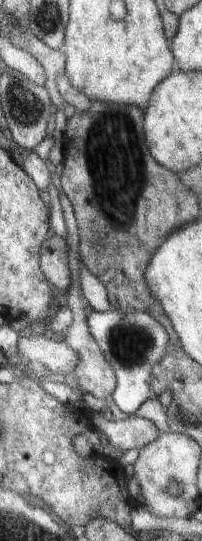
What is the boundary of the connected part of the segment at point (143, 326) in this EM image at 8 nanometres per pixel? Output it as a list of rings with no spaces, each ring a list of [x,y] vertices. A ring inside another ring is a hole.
[[[116,308],[105,312],[92,310],[87,315],[87,326],[92,339],[97,341],[106,363],[109,363],[115,375],[116,385],[111,398],[120,411],[132,416],[142,403],[153,396],[149,384],[150,374],[166,353],[169,344],[168,332],[160,321],[148,312],[125,312]]]

